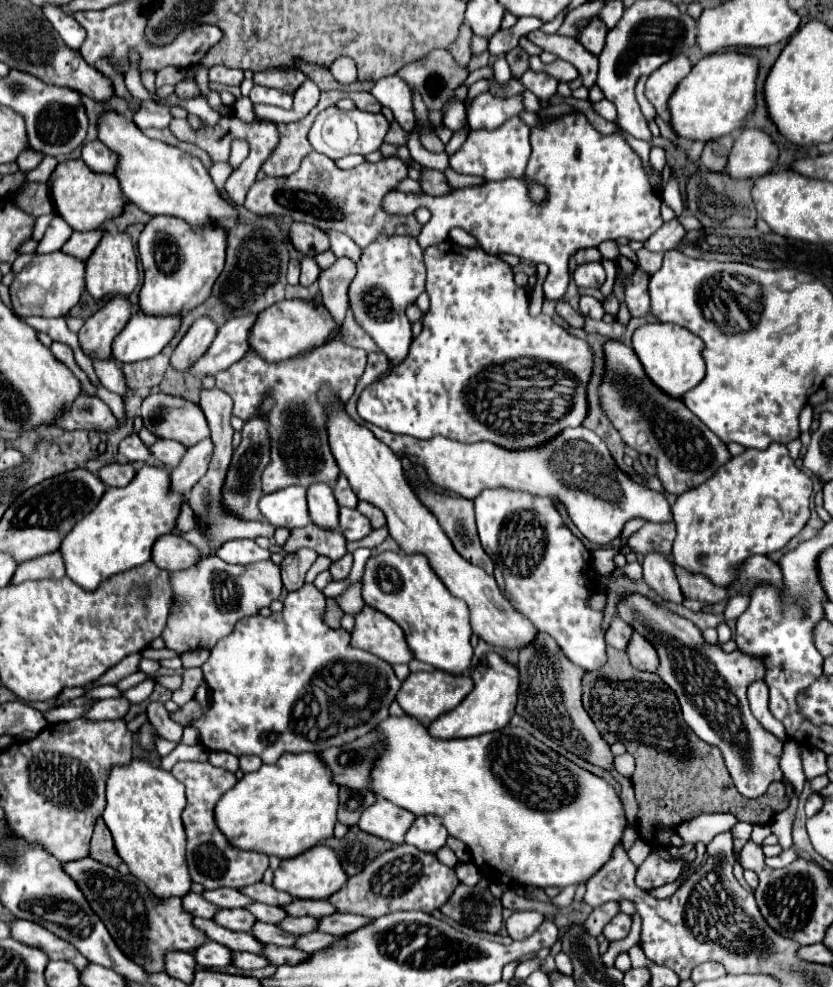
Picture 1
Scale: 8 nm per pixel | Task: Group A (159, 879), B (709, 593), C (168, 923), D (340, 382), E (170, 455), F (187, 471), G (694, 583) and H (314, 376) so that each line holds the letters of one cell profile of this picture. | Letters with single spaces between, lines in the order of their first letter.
A
B G
C
D H
E
F

